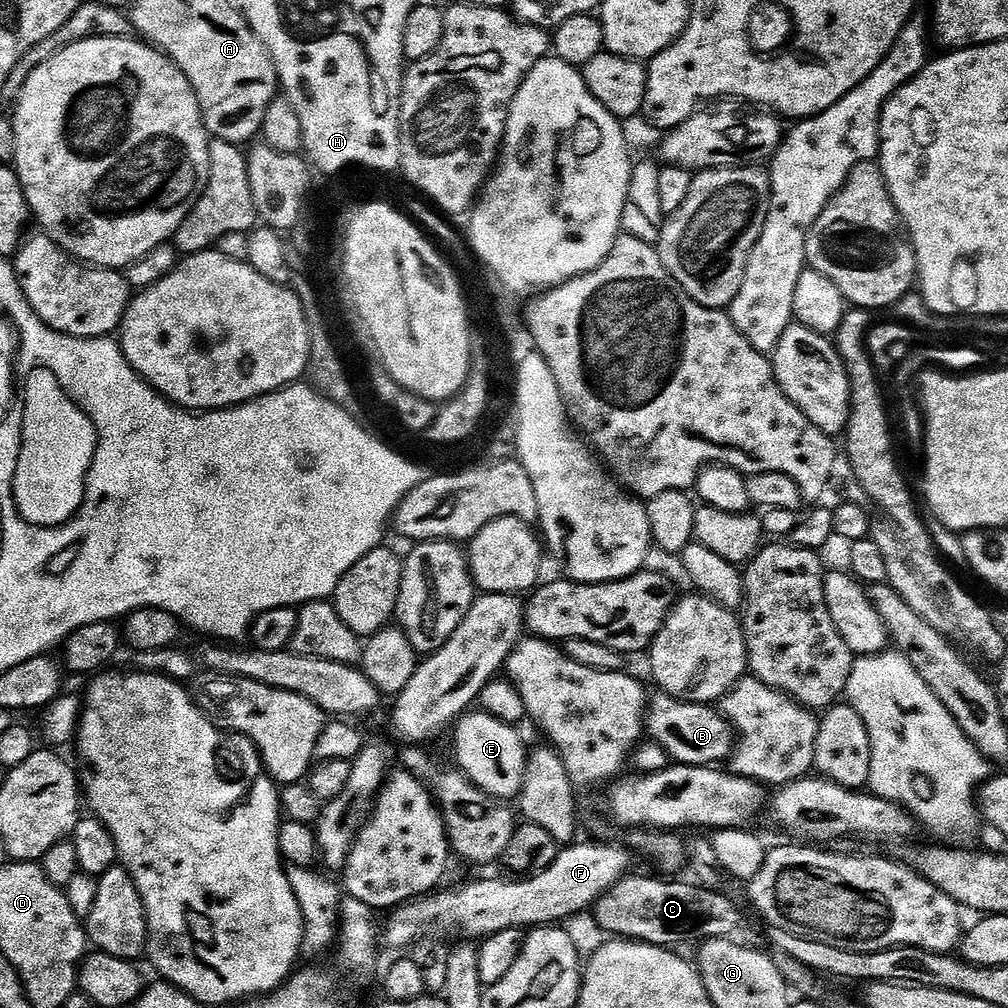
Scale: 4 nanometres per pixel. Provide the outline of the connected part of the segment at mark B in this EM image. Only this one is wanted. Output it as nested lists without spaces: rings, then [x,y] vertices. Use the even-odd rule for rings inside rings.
[[[656,694],[651,697],[646,713],[646,732],[655,743],[664,748],[669,761],[690,766],[720,766],[731,757],[734,747],[734,729],[732,723],[724,719],[723,711],[707,704],[691,704],[685,700],[675,700],[673,696]]]

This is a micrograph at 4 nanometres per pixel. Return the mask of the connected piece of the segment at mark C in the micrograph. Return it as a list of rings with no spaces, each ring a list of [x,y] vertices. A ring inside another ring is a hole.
[[[630,874],[614,885],[594,905],[596,924],[612,938],[635,940],[671,949],[672,944],[688,940],[700,924],[704,940],[732,940],[745,946],[763,945],[764,936],[752,925],[752,920],[723,892],[711,892],[695,883],[675,884],[675,879],[654,880]]]

